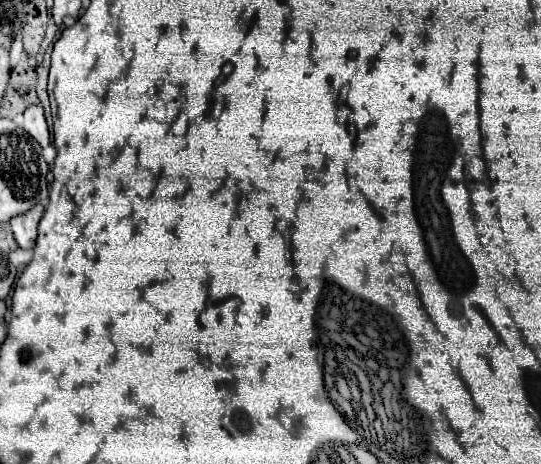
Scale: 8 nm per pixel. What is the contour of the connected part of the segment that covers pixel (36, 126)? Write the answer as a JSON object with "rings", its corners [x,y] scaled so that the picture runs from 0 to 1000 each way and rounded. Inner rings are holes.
{"rings":[[[55,228],[44,250],[41,250],[41,267],[44,280],[78,315],[85,319],[92,310],[92,289],[89,289],[89,272],[85,272],[85,254],[81,254],[81,237],[78,228]]]}

